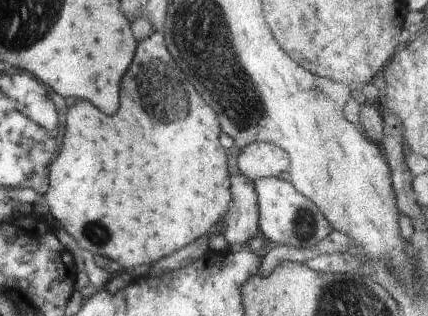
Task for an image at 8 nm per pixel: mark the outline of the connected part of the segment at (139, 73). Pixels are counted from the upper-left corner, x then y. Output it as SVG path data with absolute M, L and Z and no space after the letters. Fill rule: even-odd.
M152 32L151 36L147 36L145 40L141 40L137 44L135 58L133 58L127 74L123 76L123 82L121 82L121 106L119 106L115 116L105 116L95 106L91 106L91 102L81 102L81 100L75 102L67 110L67 124L65 124L67 130L65 130L63 146L61 146L61 152L57 154L57 158L49 166L49 192L41 196L41 202L49 208L53 218L60 222L65 232L69 232L69 236L75 238L75 242L81 248L85 248L93 254L101 254L105 258L111 258L121 266L131 266L131 268L141 266L141 264L149 266L149 264L153 264L165 256L169 256L171 252L181 250L183 246L191 244L199 236L211 234L211 228L213 229L229 210L233 198L230 191L230 172L228 169L229 150L223 148L219 142L219 135L222 130L217 116L216 112L213 112L203 102L199 92L195 90L171 54L167 52L163 33Z

